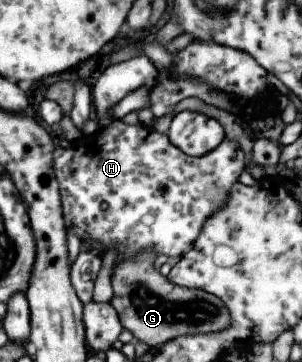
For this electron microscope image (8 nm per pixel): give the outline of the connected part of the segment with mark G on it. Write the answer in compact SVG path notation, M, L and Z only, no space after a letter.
M143 252L142 256L135 256L134 260L123 260L122 264L117 264L113 270L114 296L110 302L118 311L122 326L134 335L135 340L161 346L181 336L216 334L232 324L230 311L221 298L203 290L172 284L167 276L163 276L155 268L155 258L153 252Z

